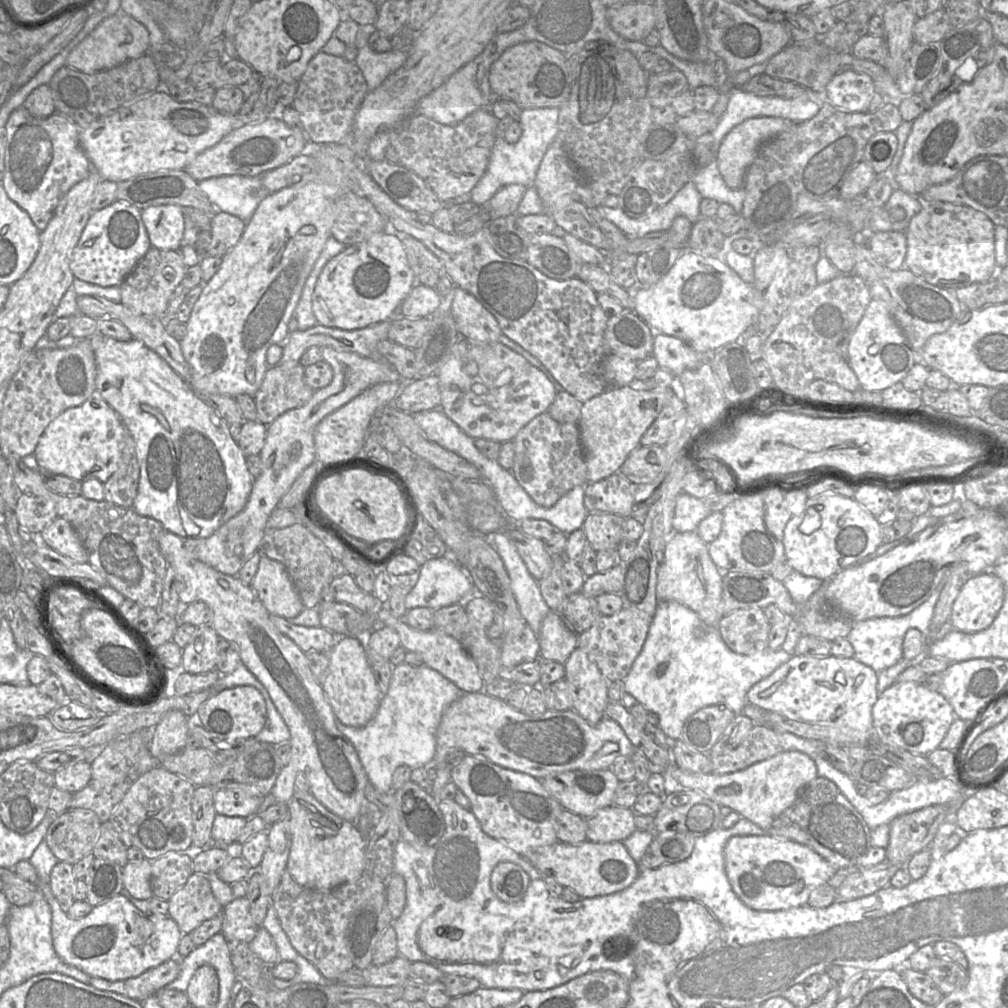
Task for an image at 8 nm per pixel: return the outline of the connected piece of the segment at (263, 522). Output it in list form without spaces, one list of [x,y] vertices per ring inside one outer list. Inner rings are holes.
[[[331,347],[321,348],[323,360],[332,367],[332,381],[328,386],[314,391],[303,406],[285,412],[267,425],[265,444],[259,454],[262,471],[253,481],[245,507],[195,546],[196,559],[225,575],[236,576],[246,561],[258,551],[272,511],[301,473],[316,461],[314,432],[318,424],[368,388],[384,382],[400,381],[396,370],[384,359],[374,360]]]

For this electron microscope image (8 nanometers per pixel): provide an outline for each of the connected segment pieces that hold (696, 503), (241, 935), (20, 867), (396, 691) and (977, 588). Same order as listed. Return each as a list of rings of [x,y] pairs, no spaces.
[[[682,492],[676,499],[674,518],[672,521],[673,531],[696,531],[699,523],[710,513],[711,511],[702,499]]]
[[[246,897],[234,899],[223,907],[221,934],[229,943],[250,943],[261,926],[255,924]]]
[[[23,860],[20,861],[15,867],[14,867],[14,872],[16,875],[22,877],[23,879],[26,879],[34,884],[36,884],[38,886],[38,888],[41,890],[41,892],[44,894],[45,899],[47,901],[47,903],[49,904],[50,908],[51,908],[51,912],[52,912],[52,925],[51,925],[51,934],[52,934],[52,940],[53,940],[53,947],[57,953],[57,955],[66,963],[82,970],[83,972],[87,973],[89,976],[91,977],[100,977],[100,978],[104,978],[107,979],[109,981],[118,981],[118,980],[126,980],[129,978],[134,978],[137,977],[139,975],[141,975],[142,973],[144,973],[145,971],[156,967],[158,965],[160,965],[161,963],[168,961],[172,958],[174,958],[176,956],[177,953],[177,949],[180,943],[180,940],[182,938],[183,935],[188,935],[188,934],[183,934],[177,923],[168,915],[157,915],[157,914],[153,914],[153,913],[143,913],[141,912],[139,909],[137,909],[128,898],[126,898],[123,895],[117,895],[114,898],[110,899],[109,901],[99,904],[97,906],[94,906],[92,911],[85,916],[84,918],[81,919],[71,919],[68,914],[64,911],[64,909],[59,905],[59,902],[57,901],[57,899],[54,897],[54,895],[52,894],[49,882],[47,883],[41,883],[39,881],[38,875],[37,875],[37,871],[34,868],[34,866],[29,862],[29,860]]]
[[[423,665],[416,668],[416,674],[407,683],[399,683],[394,678],[387,693],[383,696],[379,708],[372,720],[362,727],[346,726],[337,720],[338,729],[353,744],[368,781],[381,793],[392,791],[392,776],[401,766],[410,768],[424,767],[433,760],[436,752],[436,731],[446,709],[463,695],[453,682],[438,671]]]
[[[989,571],[972,575],[956,597],[949,621],[954,629],[974,633],[988,628],[1004,601],[1003,581]]]

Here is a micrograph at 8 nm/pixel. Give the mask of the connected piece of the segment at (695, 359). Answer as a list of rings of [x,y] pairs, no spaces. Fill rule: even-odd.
[[[656,333],[653,356],[660,367],[679,376],[686,369],[696,369],[708,361],[708,355],[695,351],[686,342],[666,334]]]

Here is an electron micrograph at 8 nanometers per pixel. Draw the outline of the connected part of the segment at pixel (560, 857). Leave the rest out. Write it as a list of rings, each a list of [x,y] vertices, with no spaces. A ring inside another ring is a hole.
[[[556,842],[539,847],[528,854],[527,860],[544,877],[553,877],[560,885],[572,889],[581,898],[606,896],[629,887],[641,870],[622,842],[579,844]]]

